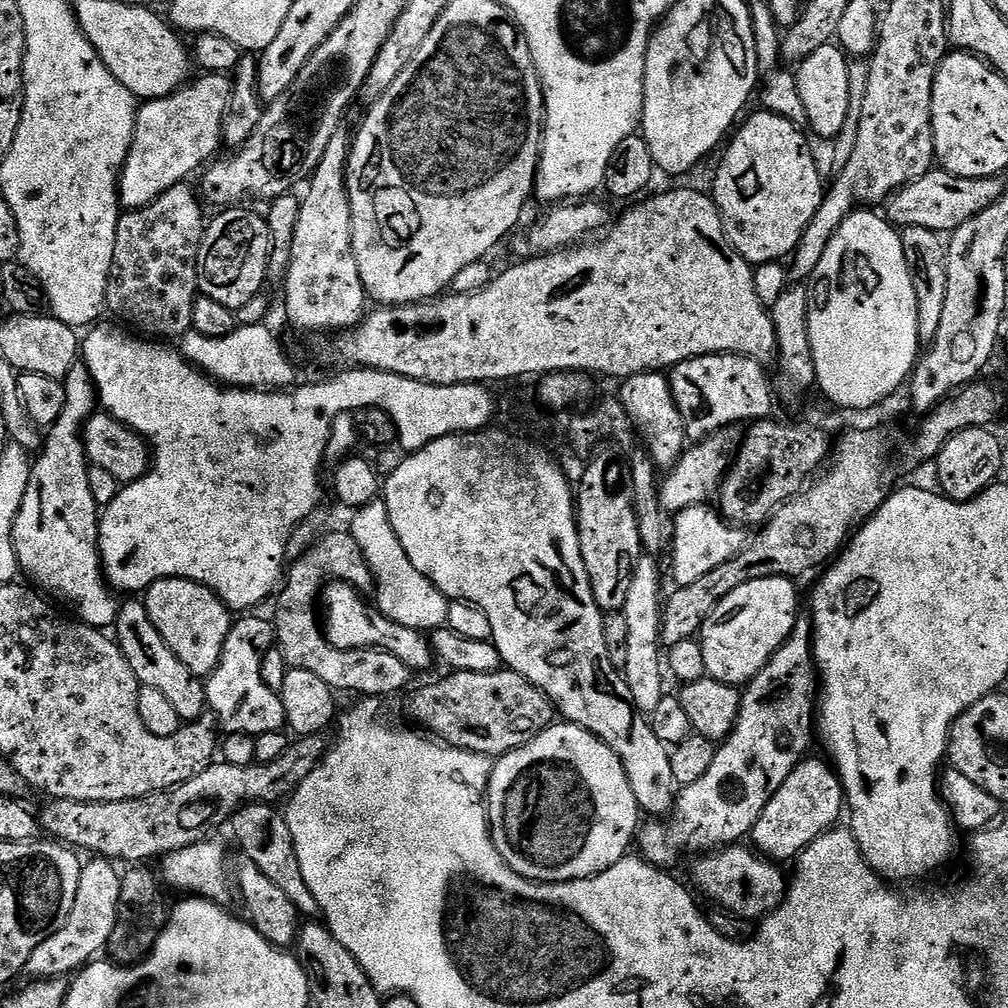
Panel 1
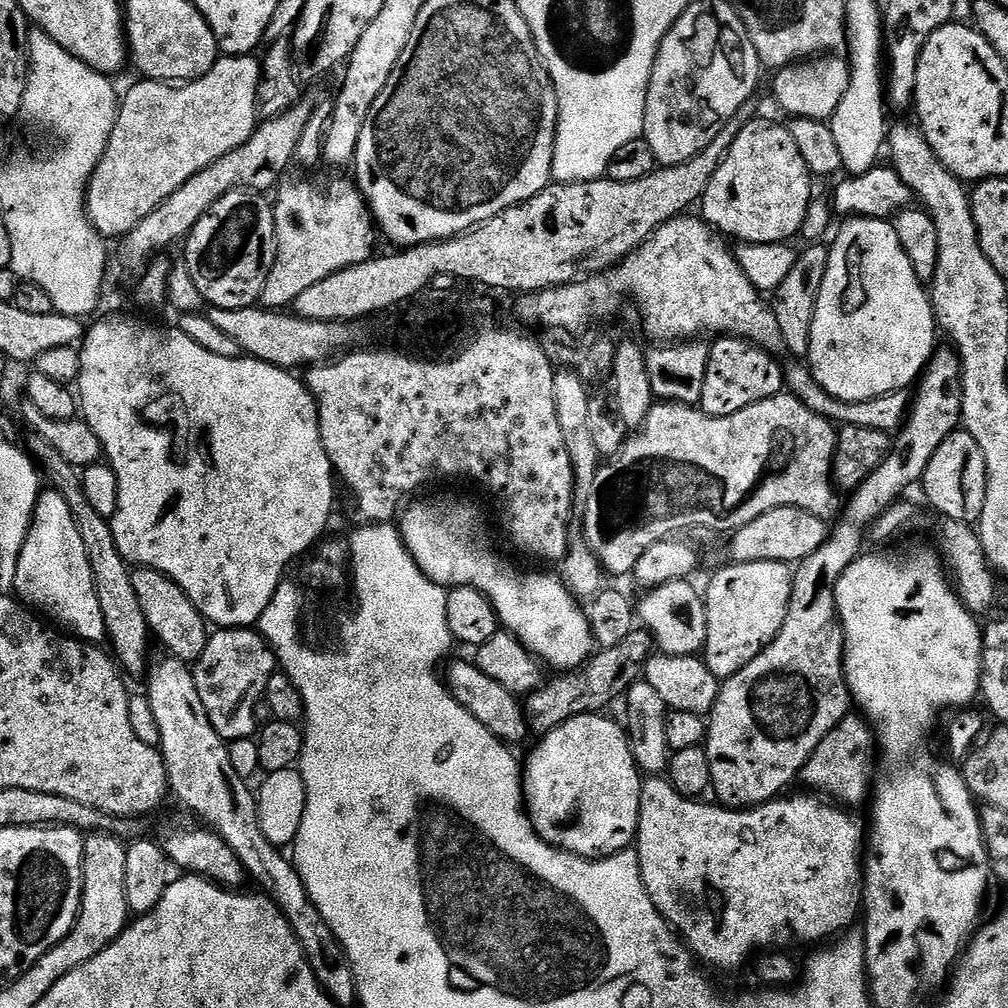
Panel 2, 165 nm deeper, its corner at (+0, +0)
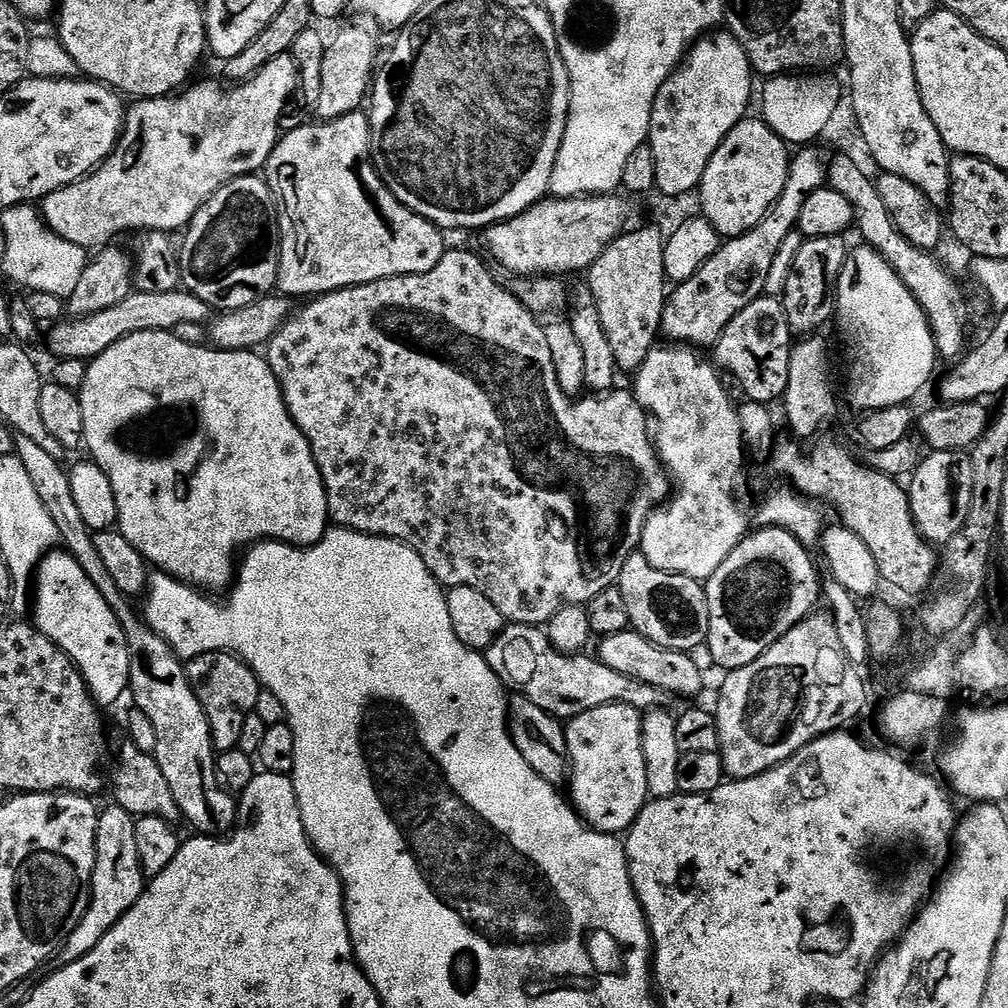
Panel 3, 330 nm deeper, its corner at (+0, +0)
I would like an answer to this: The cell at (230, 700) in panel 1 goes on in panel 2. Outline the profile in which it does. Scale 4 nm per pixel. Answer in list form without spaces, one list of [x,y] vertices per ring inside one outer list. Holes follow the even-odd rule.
[[[217,629],[209,635],[206,650],[202,650],[192,668],[192,677],[194,686],[198,686],[198,698],[202,698],[202,706],[206,709],[206,718],[210,718],[210,726],[214,726],[214,730],[224,741],[247,740],[257,735],[258,723],[254,716],[254,706],[263,700],[266,686],[277,668],[276,655],[257,629]]]

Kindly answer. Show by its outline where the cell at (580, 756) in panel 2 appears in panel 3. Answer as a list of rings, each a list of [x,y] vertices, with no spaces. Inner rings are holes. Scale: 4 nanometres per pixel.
[[[607,704],[594,710],[586,710],[572,717],[566,724],[566,742],[570,761],[570,803],[581,820],[597,832],[613,834],[627,833],[638,818],[645,804],[649,803],[646,782],[646,758],[642,758],[642,734],[640,733],[641,713],[625,704]]]

